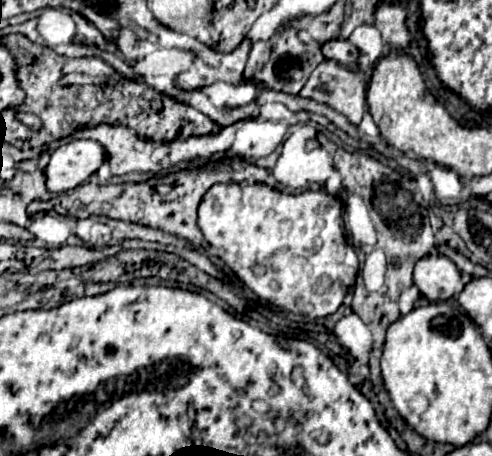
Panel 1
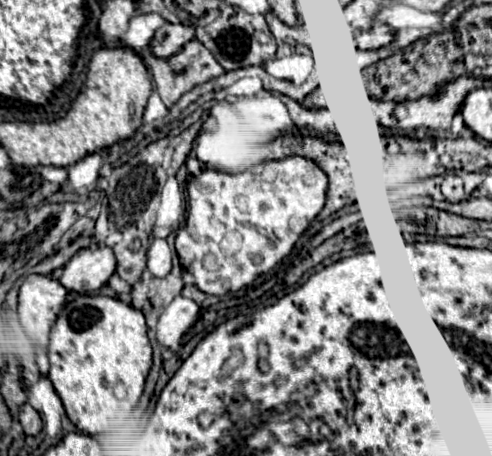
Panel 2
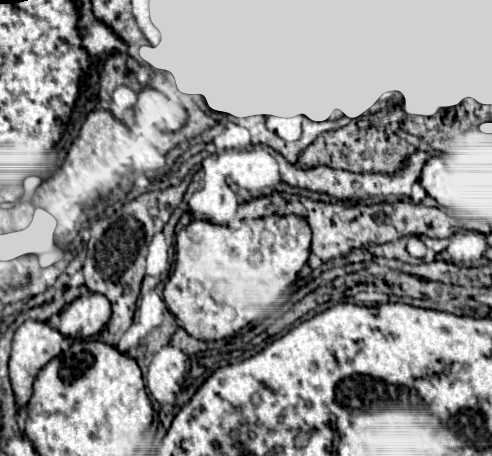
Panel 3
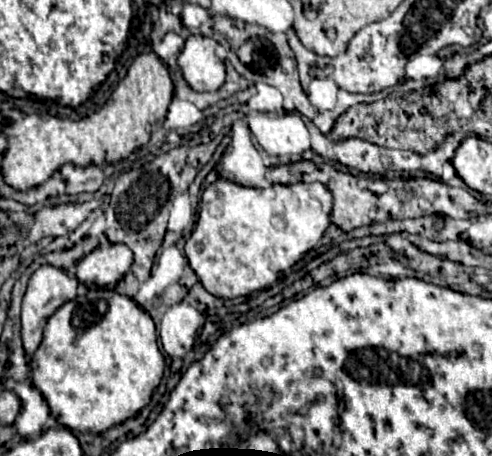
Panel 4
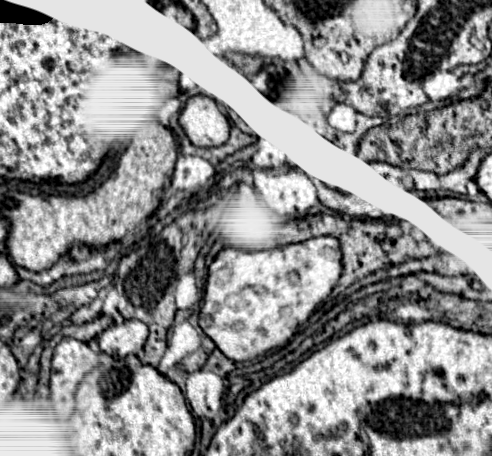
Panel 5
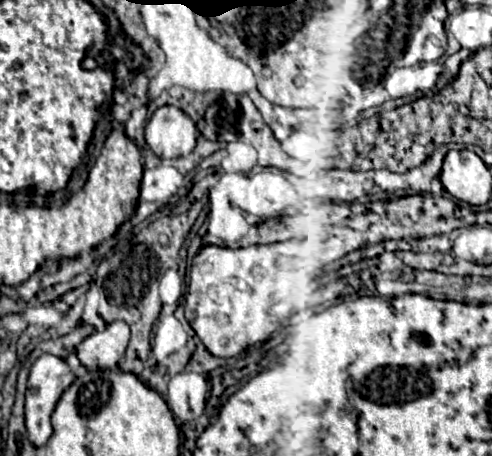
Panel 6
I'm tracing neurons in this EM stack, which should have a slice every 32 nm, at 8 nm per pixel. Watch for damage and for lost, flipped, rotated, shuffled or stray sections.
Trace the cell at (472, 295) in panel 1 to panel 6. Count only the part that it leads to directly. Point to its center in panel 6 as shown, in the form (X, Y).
(50, 376)

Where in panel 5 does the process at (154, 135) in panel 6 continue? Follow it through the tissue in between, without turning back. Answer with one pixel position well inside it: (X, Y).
(206, 126)

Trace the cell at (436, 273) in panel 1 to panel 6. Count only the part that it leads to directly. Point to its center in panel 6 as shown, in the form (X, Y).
(100, 349)

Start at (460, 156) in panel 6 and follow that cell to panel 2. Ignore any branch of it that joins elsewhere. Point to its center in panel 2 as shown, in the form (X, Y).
(489, 112)

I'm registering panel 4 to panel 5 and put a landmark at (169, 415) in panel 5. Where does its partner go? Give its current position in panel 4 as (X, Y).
(139, 353)

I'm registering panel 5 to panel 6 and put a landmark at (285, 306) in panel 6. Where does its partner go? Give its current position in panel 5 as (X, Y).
(303, 309)

